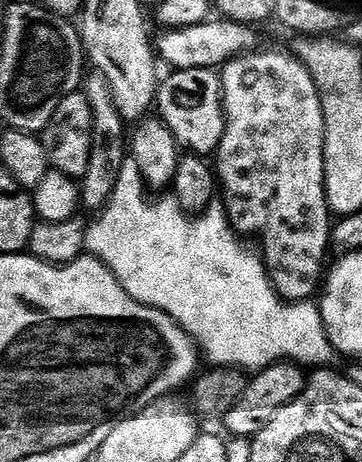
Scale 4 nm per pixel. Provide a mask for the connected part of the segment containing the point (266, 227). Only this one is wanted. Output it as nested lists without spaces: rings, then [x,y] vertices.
[[[253,50],[243,56],[236,57],[229,64],[225,64],[220,72],[220,81],[224,91],[224,137],[219,148],[214,153],[214,167],[219,191],[228,199],[226,211],[228,222],[236,229],[241,237],[260,236],[264,243],[262,259],[272,278],[272,285],[276,287],[279,296],[289,302],[308,302],[321,291],[322,281],[326,276],[324,259],[330,255],[334,213],[328,206],[326,194],[326,158],[324,157],[324,143],[326,142],[326,126],[324,125],[324,111],[320,101],[320,92],[316,89],[314,78],[310,70],[291,51],[288,52],[260,52]]]

